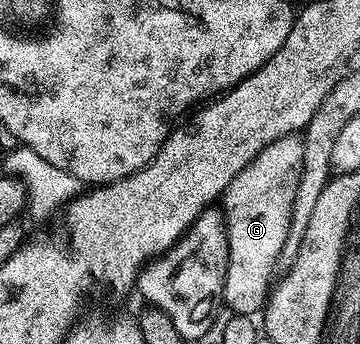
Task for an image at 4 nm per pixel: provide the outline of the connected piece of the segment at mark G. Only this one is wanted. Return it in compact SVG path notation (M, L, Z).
M302 140L269 143L223 193L221 212L227 226L227 274L222 304L228 305L231 313L258 314L258 309L260 312L269 299L271 275L277 271L277 255L289 233L293 195L297 195L297 182L301 180L302 158Z

